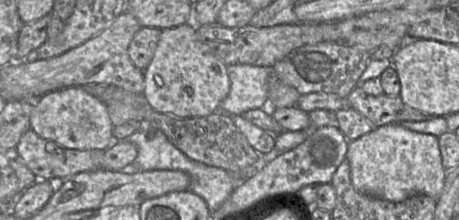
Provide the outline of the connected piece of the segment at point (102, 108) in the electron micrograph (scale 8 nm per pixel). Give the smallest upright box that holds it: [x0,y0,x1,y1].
[30,87,113,150]

